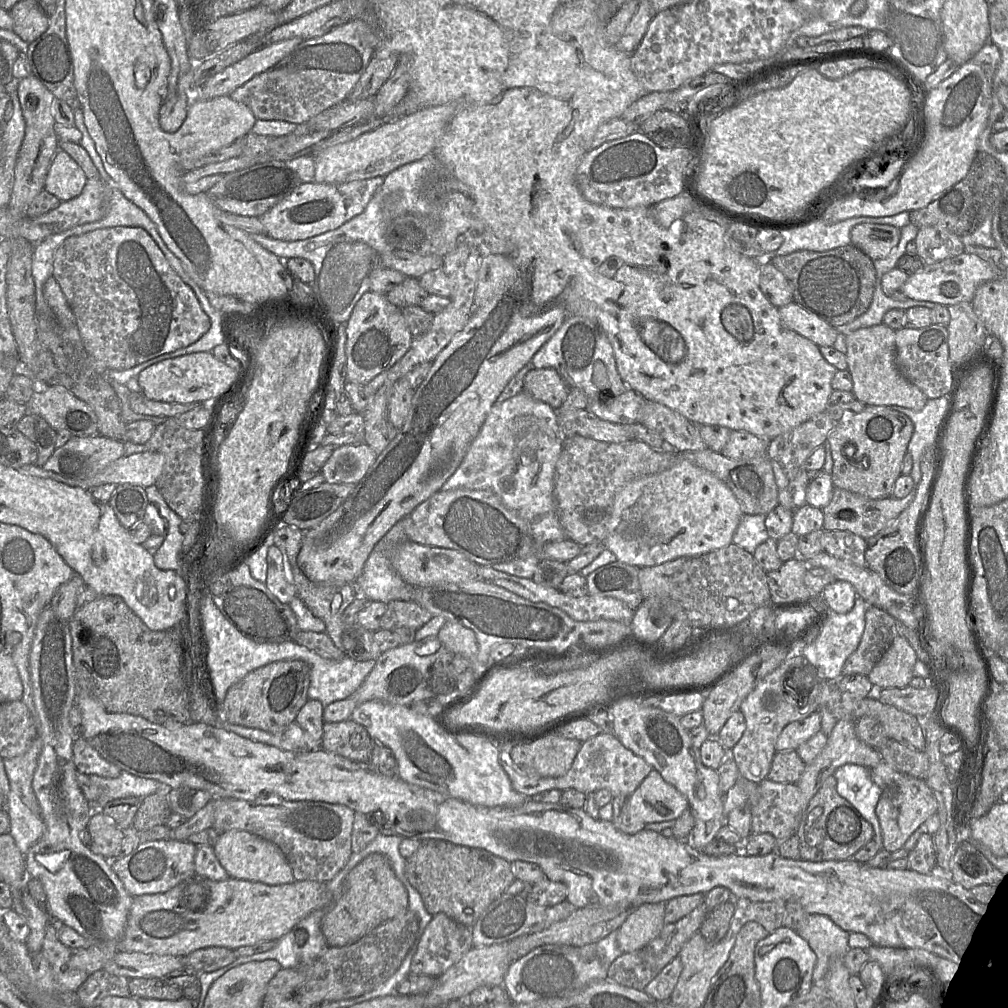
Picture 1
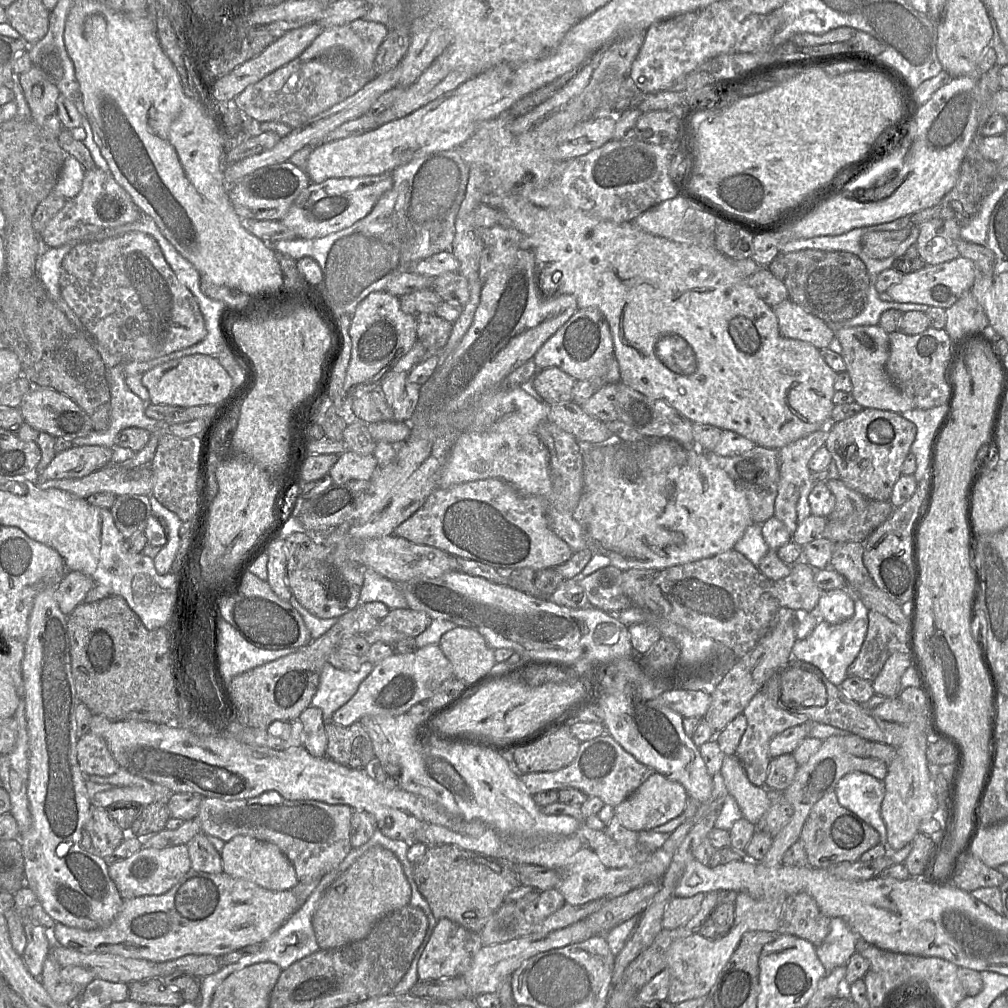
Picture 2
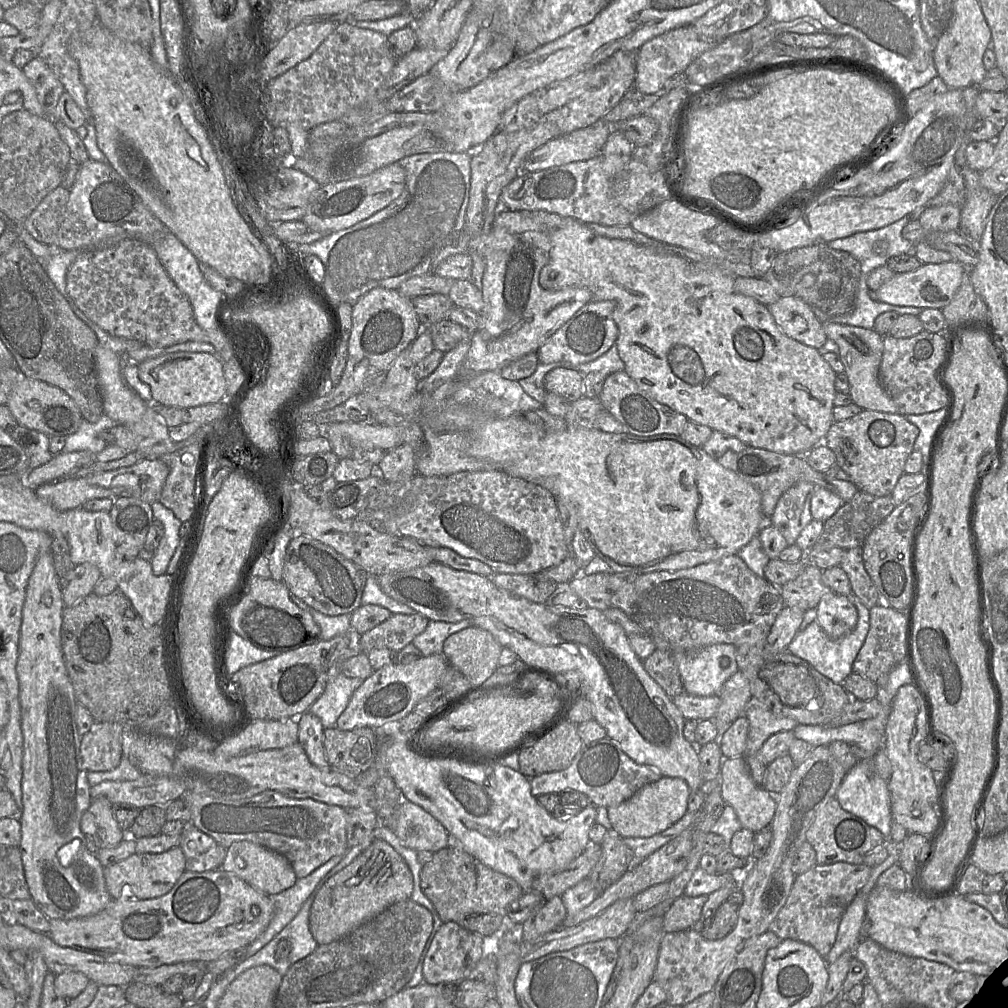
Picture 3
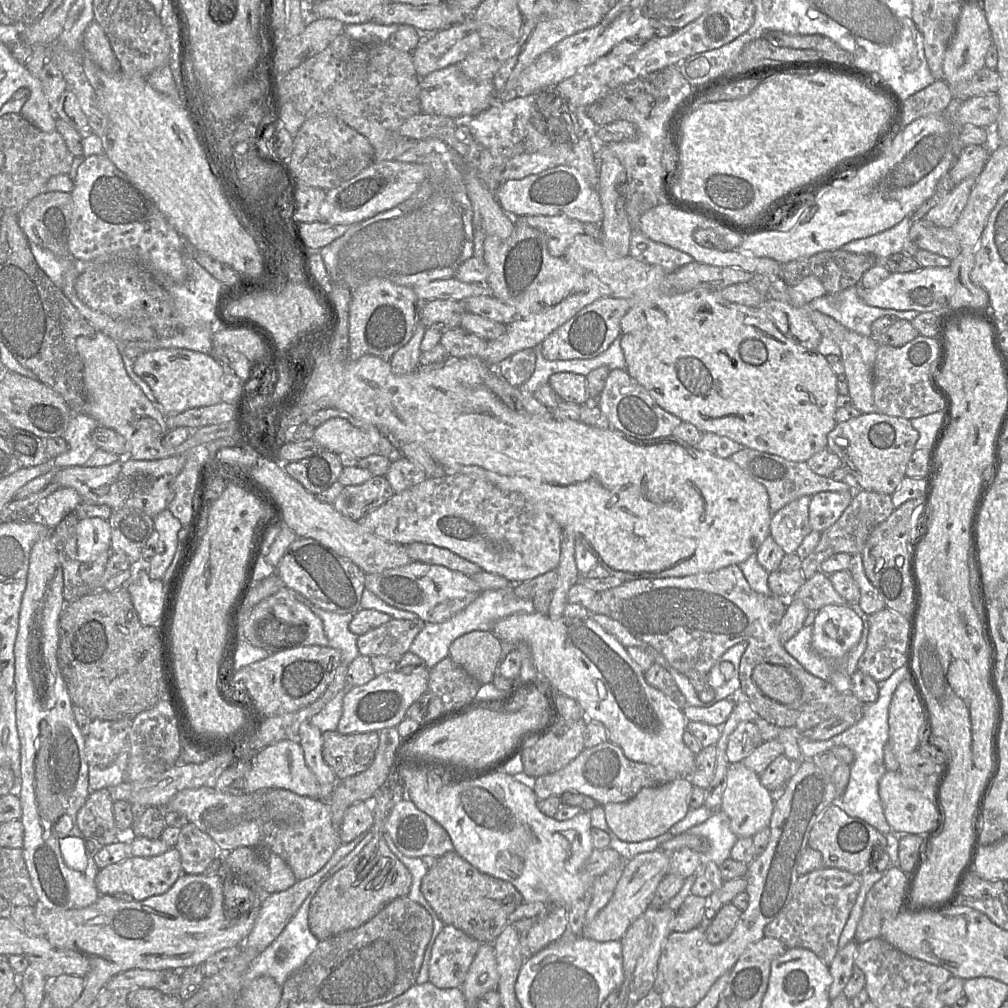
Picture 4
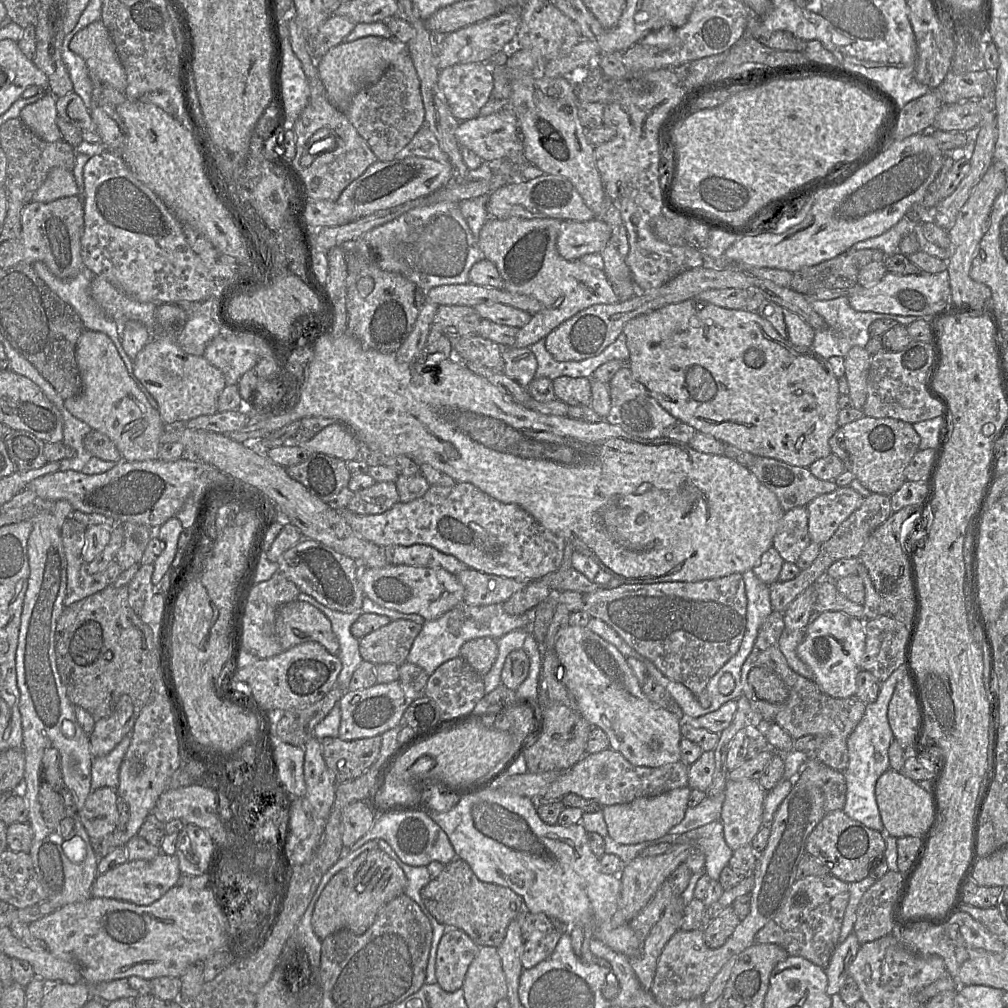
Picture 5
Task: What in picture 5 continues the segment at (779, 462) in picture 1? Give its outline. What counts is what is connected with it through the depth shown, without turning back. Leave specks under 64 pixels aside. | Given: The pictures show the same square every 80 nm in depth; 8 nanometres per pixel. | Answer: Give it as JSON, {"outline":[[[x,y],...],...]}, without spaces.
{"outline":[[[799,506],[786,511],[773,538],[773,546],[782,559],[797,563],[810,542],[807,508]]]}

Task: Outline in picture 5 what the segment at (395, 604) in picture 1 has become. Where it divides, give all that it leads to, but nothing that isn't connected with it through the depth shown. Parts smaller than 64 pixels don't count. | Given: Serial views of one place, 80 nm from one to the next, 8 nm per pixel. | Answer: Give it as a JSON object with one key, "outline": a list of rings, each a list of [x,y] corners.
{"outline":[[[410,620],[391,621],[359,639],[359,652],[364,661],[374,665],[404,664],[422,625]]]}

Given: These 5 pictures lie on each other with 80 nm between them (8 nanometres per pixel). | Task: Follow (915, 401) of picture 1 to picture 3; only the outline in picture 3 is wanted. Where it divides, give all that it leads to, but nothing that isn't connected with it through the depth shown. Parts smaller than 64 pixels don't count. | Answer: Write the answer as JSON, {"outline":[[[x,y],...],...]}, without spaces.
{"outline":[[[824,322],[823,329],[828,339],[839,347],[840,360],[844,365],[853,403],[863,410],[874,410],[891,414],[898,413],[898,407],[883,389],[879,380],[879,368],[883,355],[884,337],[874,329],[866,329],[832,322]]]}

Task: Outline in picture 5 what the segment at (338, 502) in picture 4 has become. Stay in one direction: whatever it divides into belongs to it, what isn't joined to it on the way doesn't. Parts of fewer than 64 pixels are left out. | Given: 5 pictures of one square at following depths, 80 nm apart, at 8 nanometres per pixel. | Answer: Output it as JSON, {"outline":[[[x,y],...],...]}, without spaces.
{"outline":[[[376,482],[354,492],[347,509],[358,515],[382,514],[400,501],[394,482]]]}

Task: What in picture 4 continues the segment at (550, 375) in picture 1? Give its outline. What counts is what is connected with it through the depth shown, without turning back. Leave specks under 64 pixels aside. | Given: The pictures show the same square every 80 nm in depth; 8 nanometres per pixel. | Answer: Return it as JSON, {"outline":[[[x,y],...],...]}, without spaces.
{"outline":[[[570,372],[556,373],[549,377],[548,384],[564,402],[579,405],[591,402],[583,375]]]}

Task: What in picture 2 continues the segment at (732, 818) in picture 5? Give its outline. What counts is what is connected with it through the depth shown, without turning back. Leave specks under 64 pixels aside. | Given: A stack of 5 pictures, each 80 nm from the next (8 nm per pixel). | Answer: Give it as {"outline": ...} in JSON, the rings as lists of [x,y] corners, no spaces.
{"outline":[[[735,755],[724,757],[720,773],[729,795],[733,796],[745,819],[757,825],[770,806],[768,790],[765,786],[752,784]]]}

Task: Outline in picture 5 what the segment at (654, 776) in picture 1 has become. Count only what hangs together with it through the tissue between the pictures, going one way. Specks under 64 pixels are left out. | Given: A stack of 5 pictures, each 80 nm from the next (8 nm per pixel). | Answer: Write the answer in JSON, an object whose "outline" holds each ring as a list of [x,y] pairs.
{"outline":[[[685,786],[658,796],[637,798],[627,804],[603,807],[609,836],[620,844],[638,844],[667,834],[683,820],[691,790],[689,786]]]}

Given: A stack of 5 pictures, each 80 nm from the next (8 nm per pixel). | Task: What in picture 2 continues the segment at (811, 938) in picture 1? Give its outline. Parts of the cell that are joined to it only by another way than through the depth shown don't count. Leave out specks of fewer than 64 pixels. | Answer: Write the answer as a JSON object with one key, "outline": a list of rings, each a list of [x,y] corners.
{"outline":[[[840,917],[830,918],[830,931],[824,941],[816,946],[816,953],[826,973],[846,965],[850,957],[864,948],[867,942],[856,934]]]}

